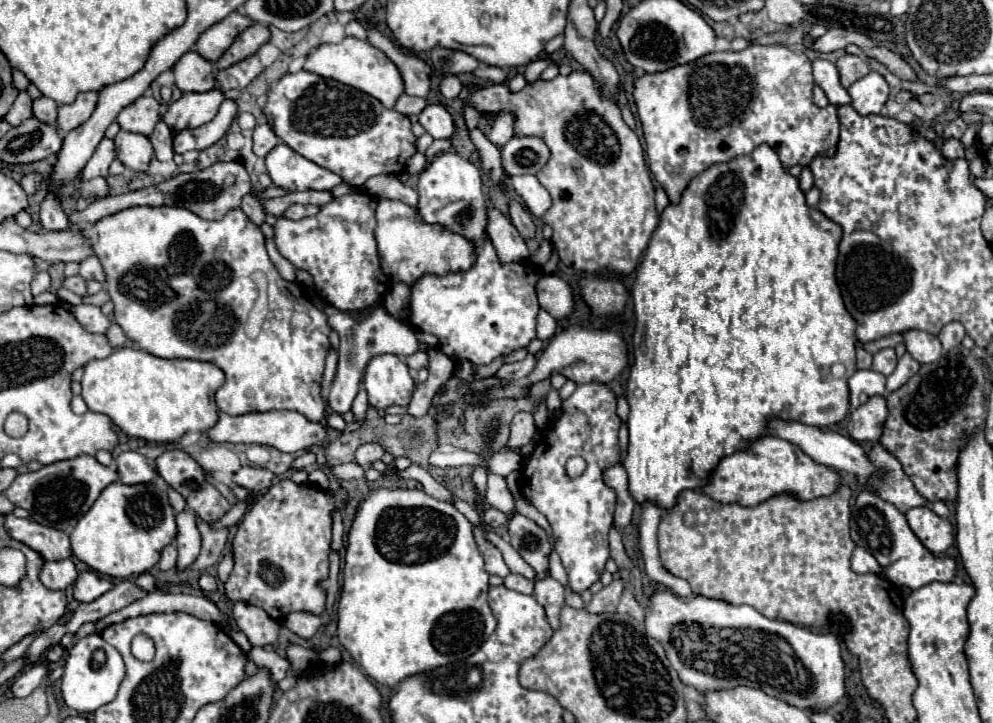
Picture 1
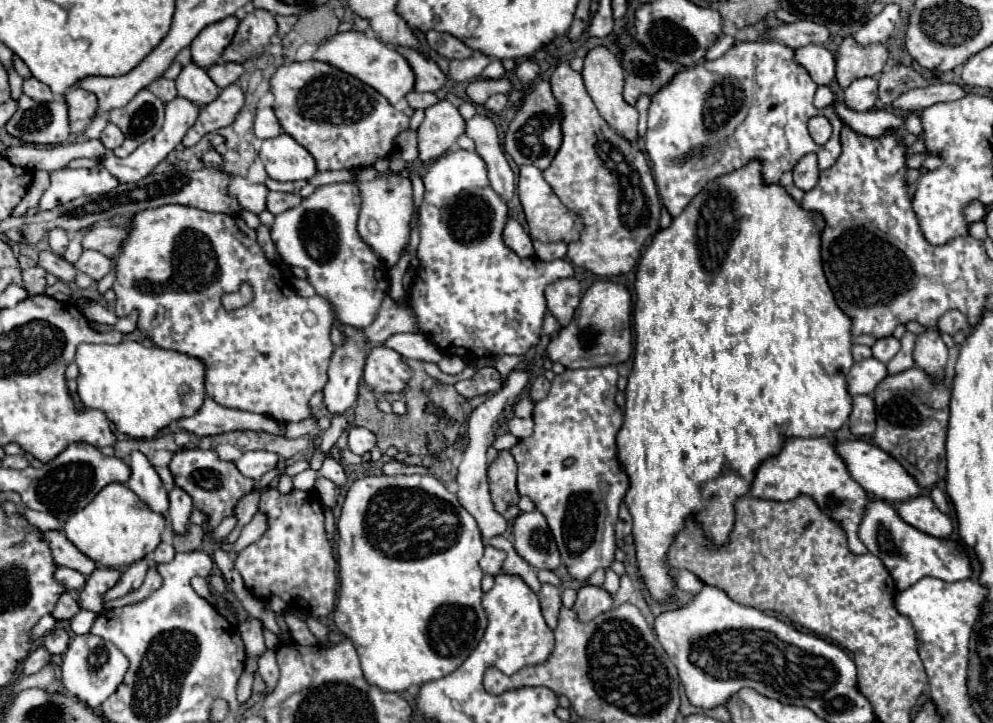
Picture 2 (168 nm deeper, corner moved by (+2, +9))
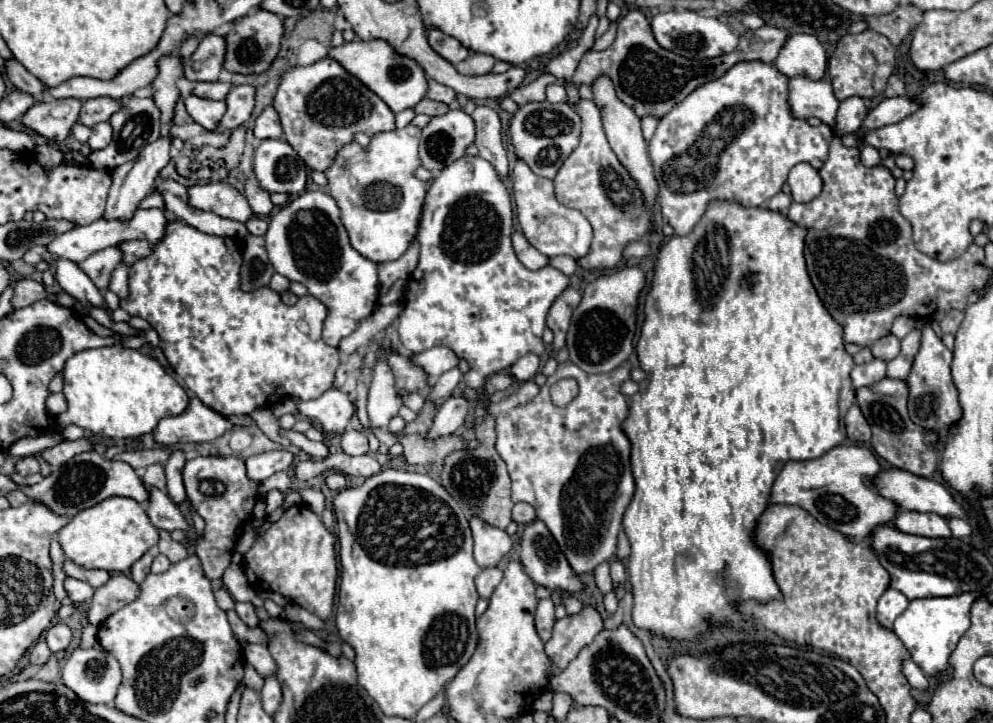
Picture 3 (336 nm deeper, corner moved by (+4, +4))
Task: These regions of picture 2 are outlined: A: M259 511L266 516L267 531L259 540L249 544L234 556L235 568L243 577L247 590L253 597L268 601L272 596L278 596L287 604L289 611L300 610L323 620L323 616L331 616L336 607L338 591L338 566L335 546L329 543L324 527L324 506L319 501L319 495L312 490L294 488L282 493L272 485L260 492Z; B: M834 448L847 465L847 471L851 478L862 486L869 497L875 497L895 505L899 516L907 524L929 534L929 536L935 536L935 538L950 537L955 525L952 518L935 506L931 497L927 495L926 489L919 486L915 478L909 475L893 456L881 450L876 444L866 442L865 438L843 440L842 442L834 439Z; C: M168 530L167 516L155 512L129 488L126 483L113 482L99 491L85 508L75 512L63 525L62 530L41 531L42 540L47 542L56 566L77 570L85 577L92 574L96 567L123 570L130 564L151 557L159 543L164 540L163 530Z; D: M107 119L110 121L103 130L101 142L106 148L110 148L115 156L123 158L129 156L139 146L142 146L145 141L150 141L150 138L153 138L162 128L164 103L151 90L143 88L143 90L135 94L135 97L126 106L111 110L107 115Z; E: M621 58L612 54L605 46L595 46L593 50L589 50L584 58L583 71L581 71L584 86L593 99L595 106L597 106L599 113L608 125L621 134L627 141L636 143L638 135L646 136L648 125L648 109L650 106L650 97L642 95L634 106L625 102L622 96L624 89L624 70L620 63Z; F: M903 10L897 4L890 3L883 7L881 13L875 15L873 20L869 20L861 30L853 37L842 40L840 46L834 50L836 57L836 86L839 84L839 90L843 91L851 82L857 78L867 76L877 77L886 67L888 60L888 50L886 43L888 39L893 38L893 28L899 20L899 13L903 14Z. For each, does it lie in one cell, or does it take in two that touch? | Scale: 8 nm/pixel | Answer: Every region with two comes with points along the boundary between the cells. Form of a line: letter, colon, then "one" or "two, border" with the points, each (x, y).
A: one
B: two, border (926, 494), (923, 493), (909, 497), (894, 504)
C: two, border (61, 530), (80, 551), (97, 565)
D: two, border (110, 121), (122, 131), (123, 135), (123, 141), (112, 151)
E: two, border (634, 106), (638, 113), (638, 134)
F: two, border (853, 37), (862, 46), (875, 42), (885, 43)

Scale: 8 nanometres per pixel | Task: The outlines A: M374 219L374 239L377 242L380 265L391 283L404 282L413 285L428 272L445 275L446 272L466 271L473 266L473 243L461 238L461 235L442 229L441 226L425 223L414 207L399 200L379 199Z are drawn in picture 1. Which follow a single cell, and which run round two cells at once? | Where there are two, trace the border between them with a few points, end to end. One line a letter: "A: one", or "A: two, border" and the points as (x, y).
A: one

